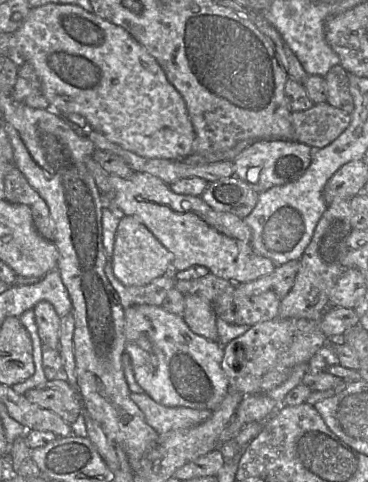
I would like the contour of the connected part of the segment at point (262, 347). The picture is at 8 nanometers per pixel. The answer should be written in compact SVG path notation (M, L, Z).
M280 319L257 323L223 347L221 368L230 390L242 395L267 394L281 385L295 366L309 360L329 342L320 327L321 320Z

